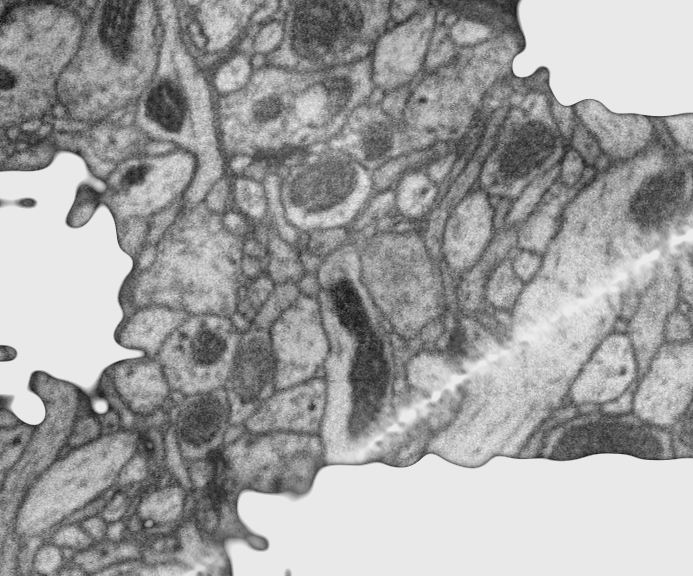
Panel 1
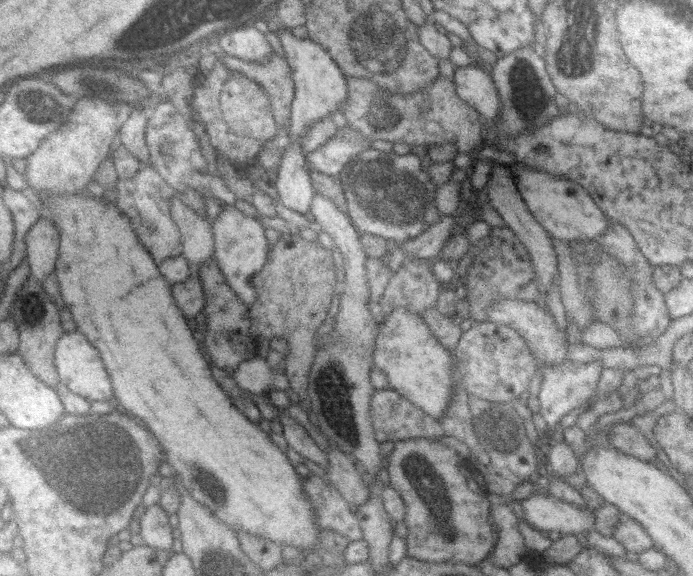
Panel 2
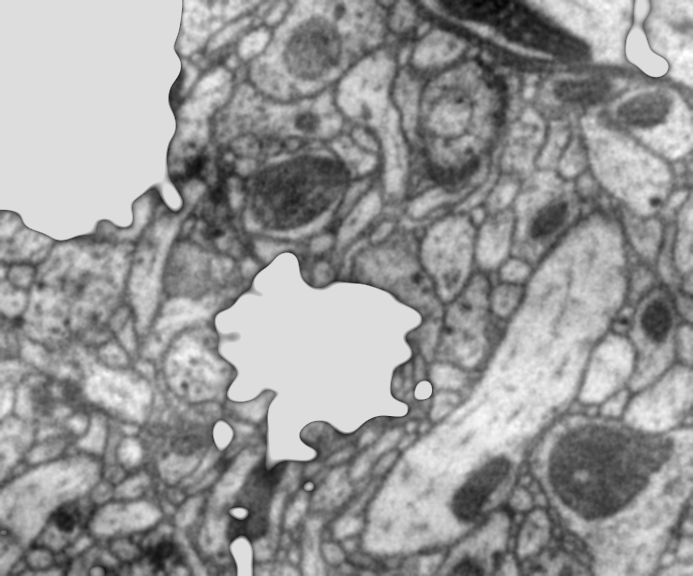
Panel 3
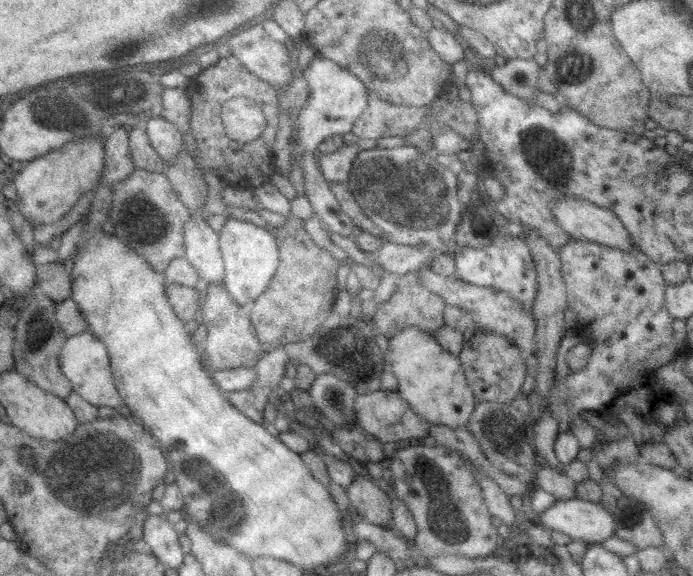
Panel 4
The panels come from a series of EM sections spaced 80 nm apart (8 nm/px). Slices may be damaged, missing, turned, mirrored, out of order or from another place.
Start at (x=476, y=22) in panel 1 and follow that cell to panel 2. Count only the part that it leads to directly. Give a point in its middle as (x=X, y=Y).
(x=247, y=44)

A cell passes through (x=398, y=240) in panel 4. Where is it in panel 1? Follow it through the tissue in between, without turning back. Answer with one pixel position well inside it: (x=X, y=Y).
(x=327, y=191)

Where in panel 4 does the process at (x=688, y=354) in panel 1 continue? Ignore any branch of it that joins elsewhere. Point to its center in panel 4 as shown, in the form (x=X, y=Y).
(x=38, y=414)

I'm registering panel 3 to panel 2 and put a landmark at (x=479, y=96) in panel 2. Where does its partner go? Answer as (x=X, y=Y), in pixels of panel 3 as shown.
(x=213, y=96)

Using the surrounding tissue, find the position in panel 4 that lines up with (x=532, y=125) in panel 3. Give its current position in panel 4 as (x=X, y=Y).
(x=160, y=125)

